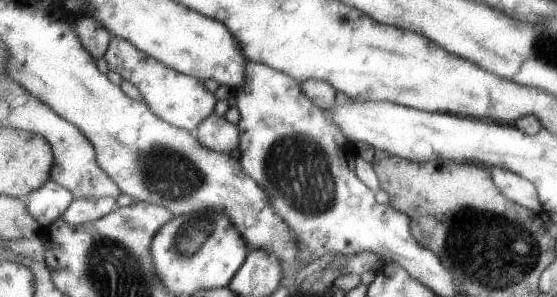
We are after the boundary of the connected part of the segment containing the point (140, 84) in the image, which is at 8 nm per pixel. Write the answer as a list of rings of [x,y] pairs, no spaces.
[[[114,36],[105,58],[111,70],[115,70],[134,83],[143,93],[144,99],[153,107],[153,111],[173,125],[195,132],[205,119],[209,119],[217,111],[219,99],[215,97],[215,93],[205,89],[203,81],[195,76],[178,72],[156,57],[149,56],[132,41]]]

